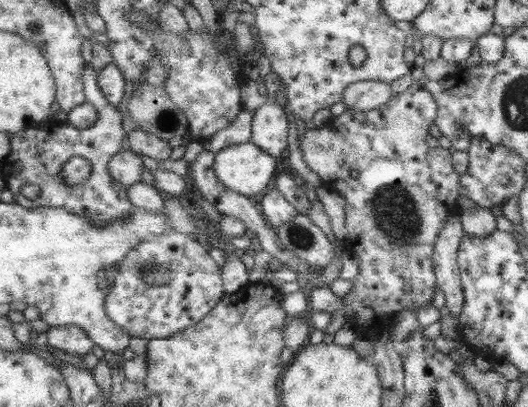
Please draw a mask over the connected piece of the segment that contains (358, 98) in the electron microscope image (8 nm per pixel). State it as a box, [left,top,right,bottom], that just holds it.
[342,79,393,112]

